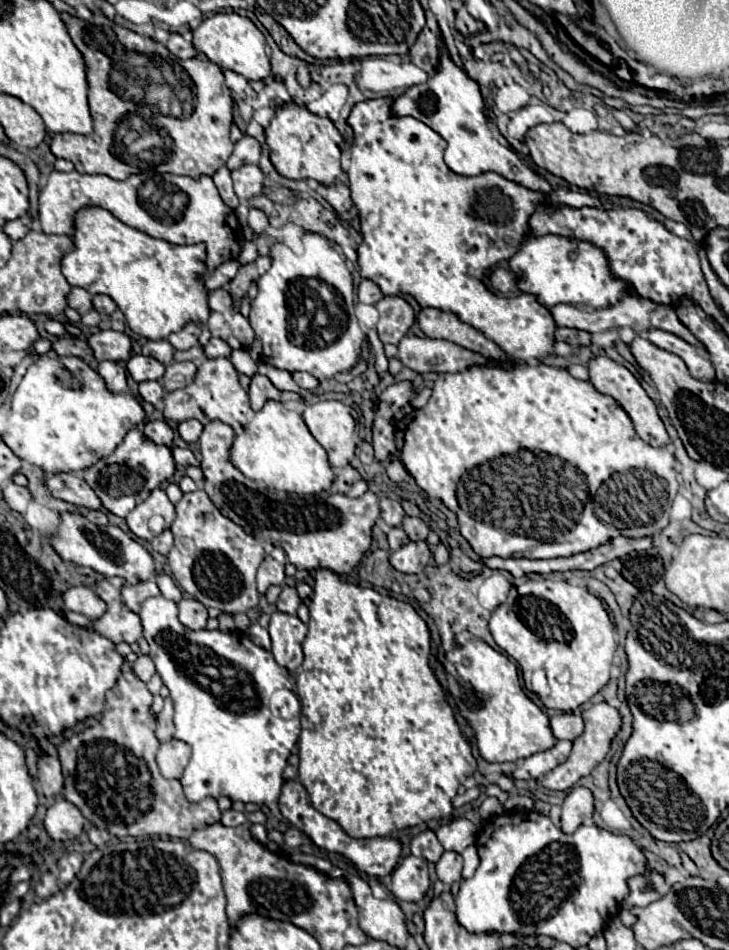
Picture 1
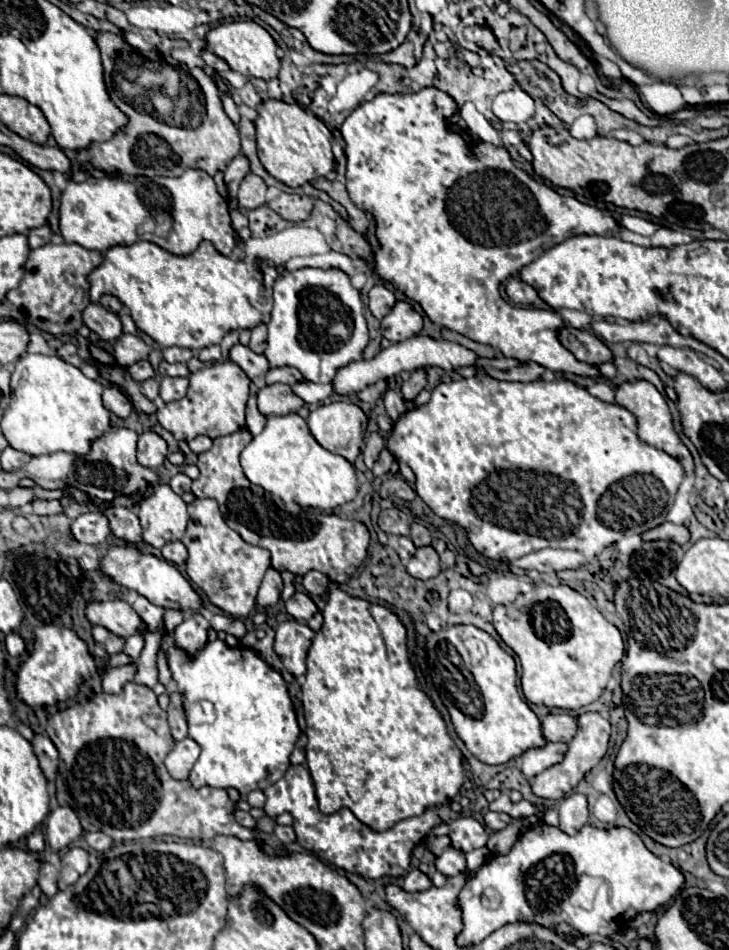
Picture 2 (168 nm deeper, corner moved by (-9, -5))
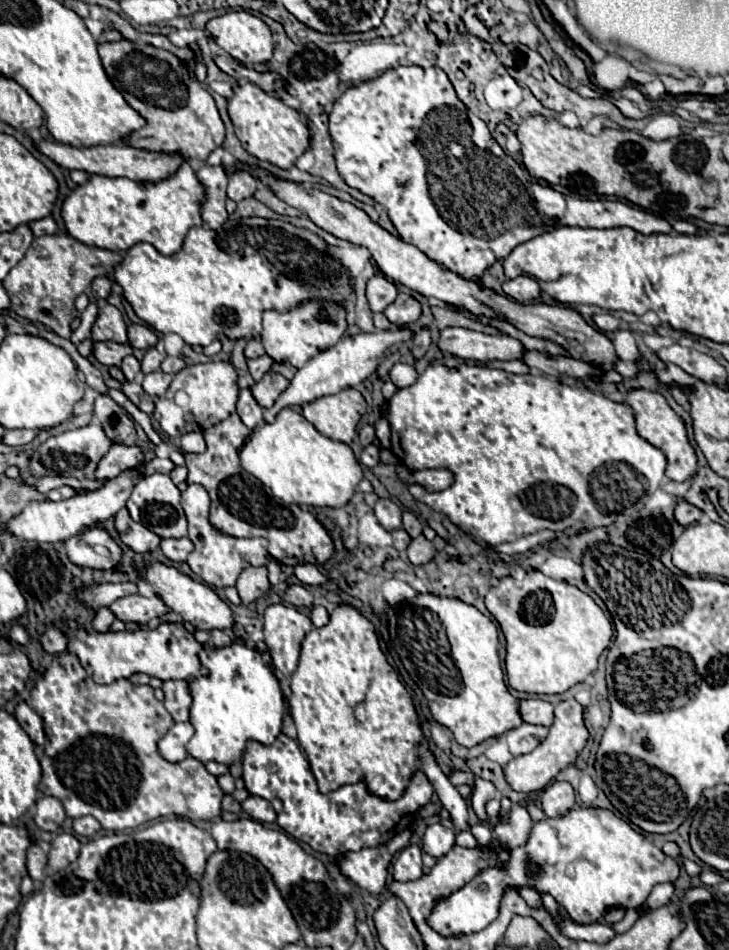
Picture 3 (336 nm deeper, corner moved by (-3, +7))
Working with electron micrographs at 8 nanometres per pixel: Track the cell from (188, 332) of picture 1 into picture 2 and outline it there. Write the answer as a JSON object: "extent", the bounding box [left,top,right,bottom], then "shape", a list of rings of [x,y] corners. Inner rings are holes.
{"extent":[163,346,193,362],"shape":[[[171,346],[163,350],[163,358],[167,362],[189,362],[193,358],[193,350],[189,348],[179,348],[179,346]]]}

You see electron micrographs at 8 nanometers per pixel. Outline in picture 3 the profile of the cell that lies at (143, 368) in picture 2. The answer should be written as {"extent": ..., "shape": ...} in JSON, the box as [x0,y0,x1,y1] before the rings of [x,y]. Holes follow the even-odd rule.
{"extent":[93,342,131,366],"shape":[[[93,342],[93,356],[105,366],[119,366],[121,360],[131,354],[131,346],[117,342]]]}

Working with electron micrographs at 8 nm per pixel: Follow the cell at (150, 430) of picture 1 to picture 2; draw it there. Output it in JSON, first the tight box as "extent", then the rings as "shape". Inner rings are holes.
{"extent":[137,432,167,468],"shape":[[[143,432],[137,442],[137,458],[143,466],[159,468],[167,458],[167,442],[155,432]]]}

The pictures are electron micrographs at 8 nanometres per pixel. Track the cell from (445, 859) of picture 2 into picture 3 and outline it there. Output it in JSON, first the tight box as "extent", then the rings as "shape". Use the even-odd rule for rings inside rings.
{"extent":[423,824,455,858],"shape":[[[429,824],[423,834],[423,852],[441,858],[455,846],[455,832],[443,824]]]}

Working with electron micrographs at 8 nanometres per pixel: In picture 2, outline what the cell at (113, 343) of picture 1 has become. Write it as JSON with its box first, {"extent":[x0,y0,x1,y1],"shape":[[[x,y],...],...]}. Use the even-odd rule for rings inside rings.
{"extent":[113,334,149,368],"shape":[[[121,334],[115,342],[113,342],[113,358],[117,364],[129,368],[131,364],[145,360],[149,356],[149,346],[133,334]]]}

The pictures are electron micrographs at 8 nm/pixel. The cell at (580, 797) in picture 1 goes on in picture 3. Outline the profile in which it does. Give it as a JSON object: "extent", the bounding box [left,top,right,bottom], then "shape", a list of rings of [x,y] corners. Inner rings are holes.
{"extent":[541,782,575,818],"shape":[[[551,782],[541,792],[541,806],[549,818],[559,818],[575,806],[575,790],[569,782]]]}

